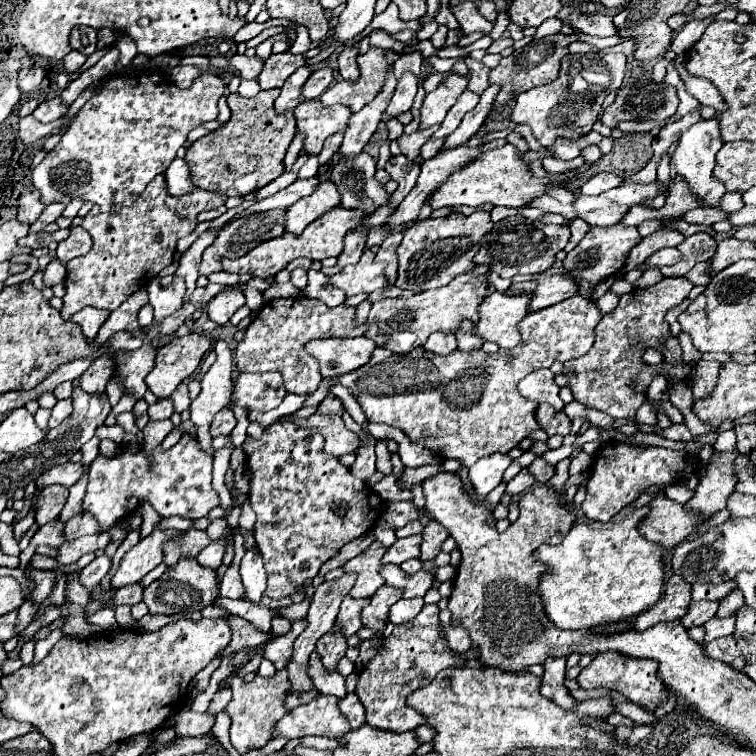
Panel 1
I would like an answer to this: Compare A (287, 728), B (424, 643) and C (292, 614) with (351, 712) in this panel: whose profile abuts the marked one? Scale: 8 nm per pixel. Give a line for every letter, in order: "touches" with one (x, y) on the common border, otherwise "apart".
A: touches (343, 714)
B: touches (362, 705)
C: apart

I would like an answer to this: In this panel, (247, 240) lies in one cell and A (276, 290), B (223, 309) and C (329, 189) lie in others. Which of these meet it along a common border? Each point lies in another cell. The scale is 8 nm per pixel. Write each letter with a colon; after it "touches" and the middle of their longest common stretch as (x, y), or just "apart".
A: apart
B: apart
C: touches (283, 220)

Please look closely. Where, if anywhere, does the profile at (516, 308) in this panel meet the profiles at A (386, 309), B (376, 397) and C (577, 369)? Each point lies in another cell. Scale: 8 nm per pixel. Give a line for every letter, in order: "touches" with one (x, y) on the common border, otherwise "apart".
A: touches (477, 307)
B: touches (518, 333)
C: apart

